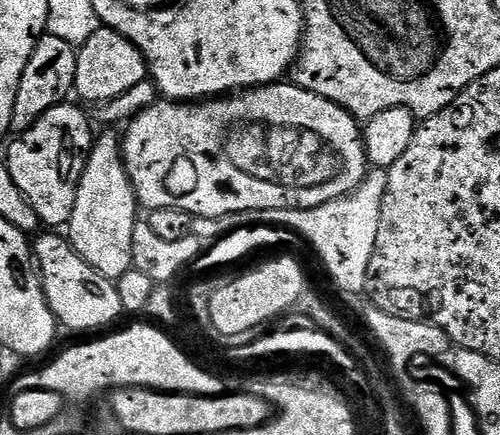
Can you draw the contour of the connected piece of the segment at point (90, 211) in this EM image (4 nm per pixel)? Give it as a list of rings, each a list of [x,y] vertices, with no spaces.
[[[104,131],[95,138],[88,162],[80,176],[78,199],[74,199],[74,215],[68,220],[66,236],[73,249],[94,271],[116,282],[126,271],[134,268],[132,248],[134,227],[138,220],[138,202],[132,181],[124,166],[122,141],[115,132]]]

